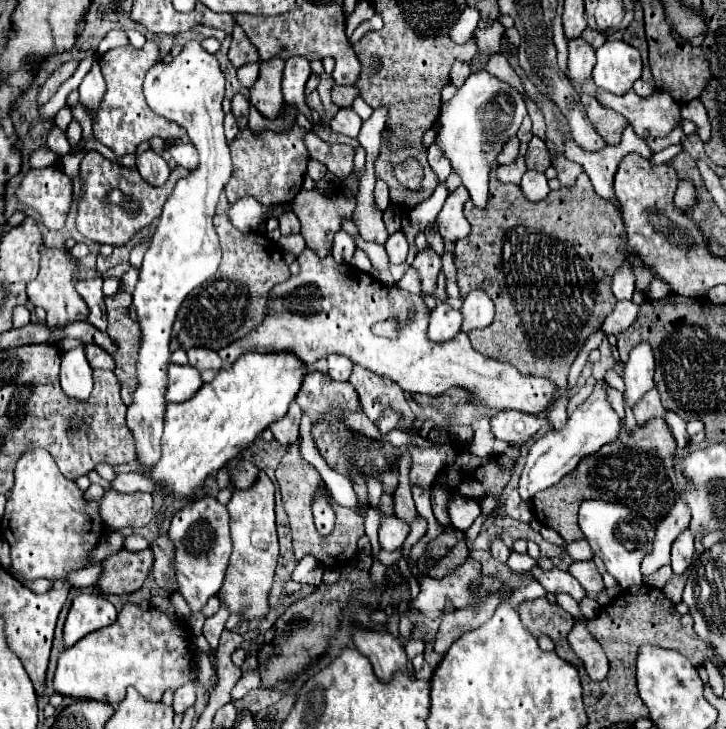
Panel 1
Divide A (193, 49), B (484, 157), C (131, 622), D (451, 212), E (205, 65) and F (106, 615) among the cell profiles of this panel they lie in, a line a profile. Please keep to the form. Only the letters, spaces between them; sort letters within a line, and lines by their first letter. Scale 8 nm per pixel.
A E
B
C
D
F

